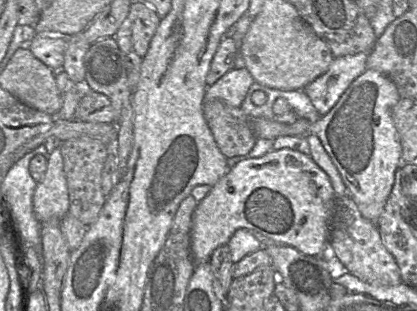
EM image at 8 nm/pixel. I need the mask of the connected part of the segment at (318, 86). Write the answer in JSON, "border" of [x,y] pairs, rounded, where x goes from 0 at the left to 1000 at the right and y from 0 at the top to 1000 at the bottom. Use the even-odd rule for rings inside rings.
{"border":[[[885,167],[799,186],[784,228],[727,286],[770,376],[808,331],[837,273],[878,225]]]}

